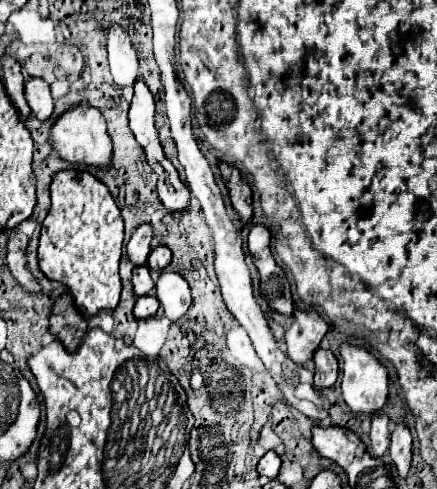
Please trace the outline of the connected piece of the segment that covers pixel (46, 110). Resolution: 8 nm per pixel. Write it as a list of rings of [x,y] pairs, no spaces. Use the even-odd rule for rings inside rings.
[[[28,77],[28,81],[24,83],[24,95],[34,117],[38,117],[40,121],[46,121],[52,115],[54,101],[50,95],[50,87],[44,79]]]

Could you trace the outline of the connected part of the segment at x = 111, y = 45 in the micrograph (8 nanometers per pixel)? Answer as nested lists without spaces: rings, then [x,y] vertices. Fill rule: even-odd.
[[[112,25],[108,31],[108,61],[114,83],[120,89],[132,87],[138,81],[138,55],[130,43],[128,33],[118,25]]]

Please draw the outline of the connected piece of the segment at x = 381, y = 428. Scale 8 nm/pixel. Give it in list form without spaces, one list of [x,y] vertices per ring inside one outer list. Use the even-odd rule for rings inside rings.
[[[374,415],[372,417],[370,441],[372,441],[372,453],[376,457],[382,457],[388,451],[388,445],[390,445],[390,419],[386,415]]]

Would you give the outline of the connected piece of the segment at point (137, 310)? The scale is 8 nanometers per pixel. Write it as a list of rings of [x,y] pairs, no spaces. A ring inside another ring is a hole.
[[[150,295],[138,297],[136,307],[134,307],[134,317],[136,317],[136,319],[148,319],[148,317],[156,315],[158,307],[160,307],[158,299],[154,299],[154,297],[150,297]]]

